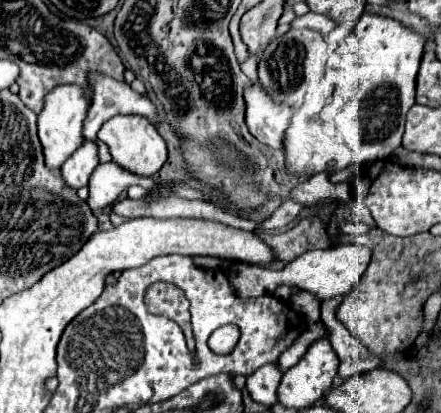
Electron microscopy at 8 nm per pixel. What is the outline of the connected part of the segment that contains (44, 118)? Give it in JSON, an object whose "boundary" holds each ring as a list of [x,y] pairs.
{"boundary":[[[76,84],[56,86],[44,96],[44,106],[38,114],[38,136],[44,146],[44,158],[48,166],[60,168],[72,156],[72,152],[76,152],[76,148],[82,146],[84,142],[82,128],[88,116],[88,108],[90,108],[90,98],[86,90]]]}

